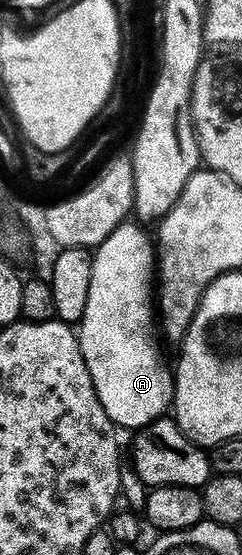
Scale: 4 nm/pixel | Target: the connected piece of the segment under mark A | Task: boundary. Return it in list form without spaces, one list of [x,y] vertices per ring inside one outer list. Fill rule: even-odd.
[[[125,222],[117,226],[107,238],[96,245],[94,255],[92,257],[92,273],[90,274],[90,298],[86,298],[86,314],[81,318],[78,325],[78,335],[80,337],[80,349],[82,350],[82,358],[86,358],[86,370],[90,370],[90,378],[94,382],[94,390],[98,394],[98,402],[102,402],[102,406],[106,410],[106,414],[112,420],[113,424],[121,429],[132,428],[131,430],[139,430],[145,428],[147,424],[161,419],[165,415],[164,412],[169,411],[170,405],[174,400],[174,376],[164,365],[164,360],[160,357],[160,352],[156,349],[156,332],[158,336],[158,328],[154,323],[154,273],[156,271],[156,254],[154,251],[154,240],[151,235],[148,236],[139,228],[139,223]]]

